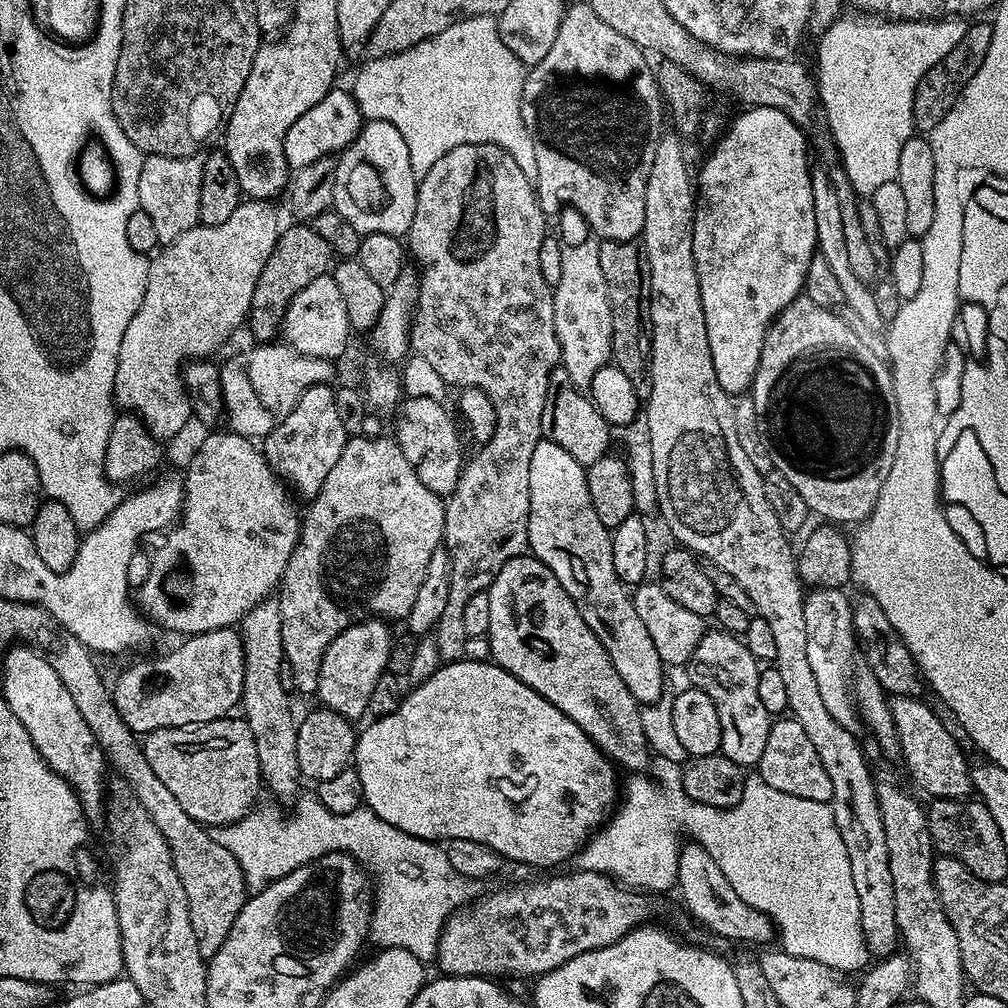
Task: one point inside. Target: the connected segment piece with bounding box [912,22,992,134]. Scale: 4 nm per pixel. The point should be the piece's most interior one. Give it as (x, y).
(940, 87)

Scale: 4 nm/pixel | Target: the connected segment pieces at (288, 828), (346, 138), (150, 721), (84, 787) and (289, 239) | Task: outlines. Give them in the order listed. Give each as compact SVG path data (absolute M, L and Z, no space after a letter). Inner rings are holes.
M316 795L302 796L295 801L296 809L288 817L284 817L276 808L256 806L235 824L225 824L215 829L216 840L222 842L222 846L234 854L234 858L238 858L238 866L242 866L249 889L265 888L272 881L298 870L304 864L312 863L320 856L331 852L347 852L365 873L374 877L374 903L370 908L368 940L376 943L377 949L402 948L410 950L410 954L419 960L431 961L436 955L436 947L440 945L444 923L477 895L477 885L450 866L450 858L446 858L444 848L439 843L406 834L390 826L390 822L382 822L382 818L378 818L378 814L371 812L367 806L355 808L350 814L334 814L322 806Z
M333 87L332 91L318 102L318 106L310 106L290 130L286 130L284 139L284 153L289 169L295 170L302 166L310 166L310 162L318 162L323 156L336 156L354 142L354 138L362 127L360 107L356 98L347 87Z
M235 627L219 628L209 632L200 632L187 637L173 652L160 656L157 660L144 660L141 664L132 664L111 685L112 701L126 726L137 734L147 734L159 728L173 728L187 724L201 724L223 720L232 707L240 704L240 695L244 685L244 647L240 633Z
M13 646L3 653L4 656L4 692L2 698L14 710L18 722L26 726L26 734L34 742L38 754L65 782L76 791L76 797L84 808L85 817L95 822L100 816L100 807L103 809L106 804L106 779L104 780L104 768L106 761L103 750L98 746L94 734L90 734L90 726L82 719L82 713L78 706L74 706L74 698L70 698L70 690L62 686L62 678L54 674L54 666L41 656L35 648L27 646Z
M292 222L285 227L276 240L274 250L270 250L270 258L266 258L266 266L262 266L262 274L258 274L258 286L254 286L254 298L250 302L246 328L252 331L253 341L272 342L281 335L284 315L288 304L314 278L329 275L334 264L334 253L316 231L311 223Z

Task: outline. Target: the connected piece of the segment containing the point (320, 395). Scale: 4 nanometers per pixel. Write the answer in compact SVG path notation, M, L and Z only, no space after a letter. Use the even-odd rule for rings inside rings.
M319 384L310 386L304 391L298 398L298 406L294 406L294 410L290 410L290 414L286 414L286 418L269 436L263 437L262 451L268 459L272 471L297 497L311 498L318 494L318 490L322 490L322 482L326 482L326 474L330 474L334 462L338 462L338 454L342 454L344 444L349 438L350 433L344 429L342 417L338 415L335 391L328 384Z

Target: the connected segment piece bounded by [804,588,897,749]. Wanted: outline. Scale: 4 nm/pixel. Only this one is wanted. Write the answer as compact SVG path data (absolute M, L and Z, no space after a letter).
M813 588L805 595L806 655L810 658L810 667L814 669L822 702L826 702L826 710L834 714L838 723L851 725L857 708L869 730L876 735L877 742L884 748L895 749L896 727L890 714L890 700L878 678L874 678L868 663L865 663L852 621L853 601L850 596L848 600L846 593L838 588Z

